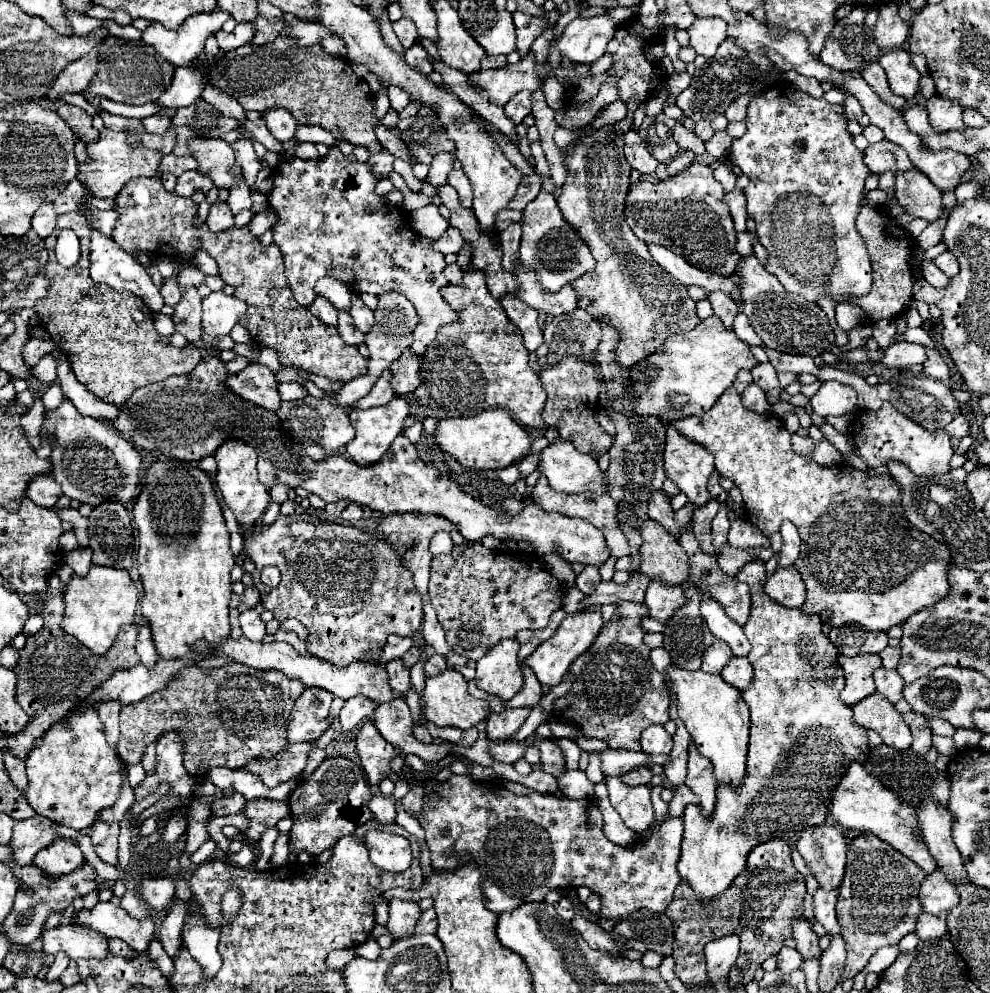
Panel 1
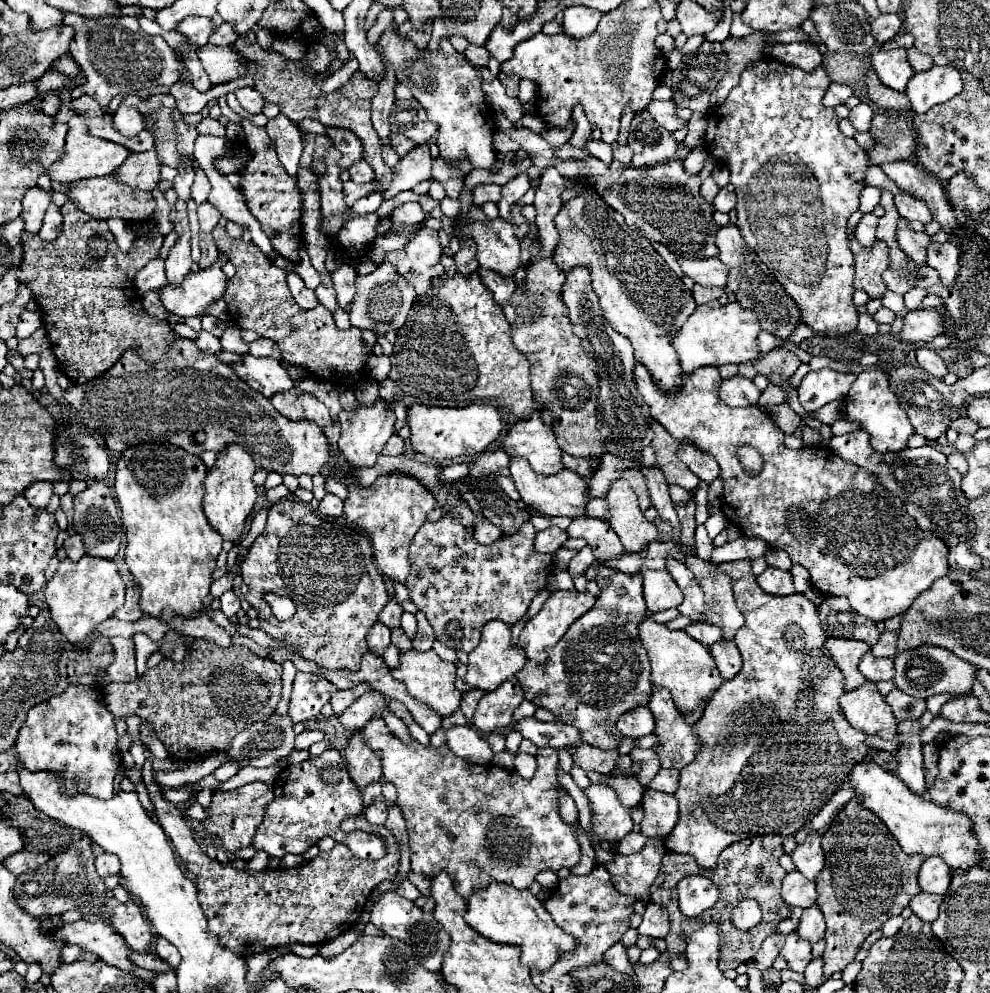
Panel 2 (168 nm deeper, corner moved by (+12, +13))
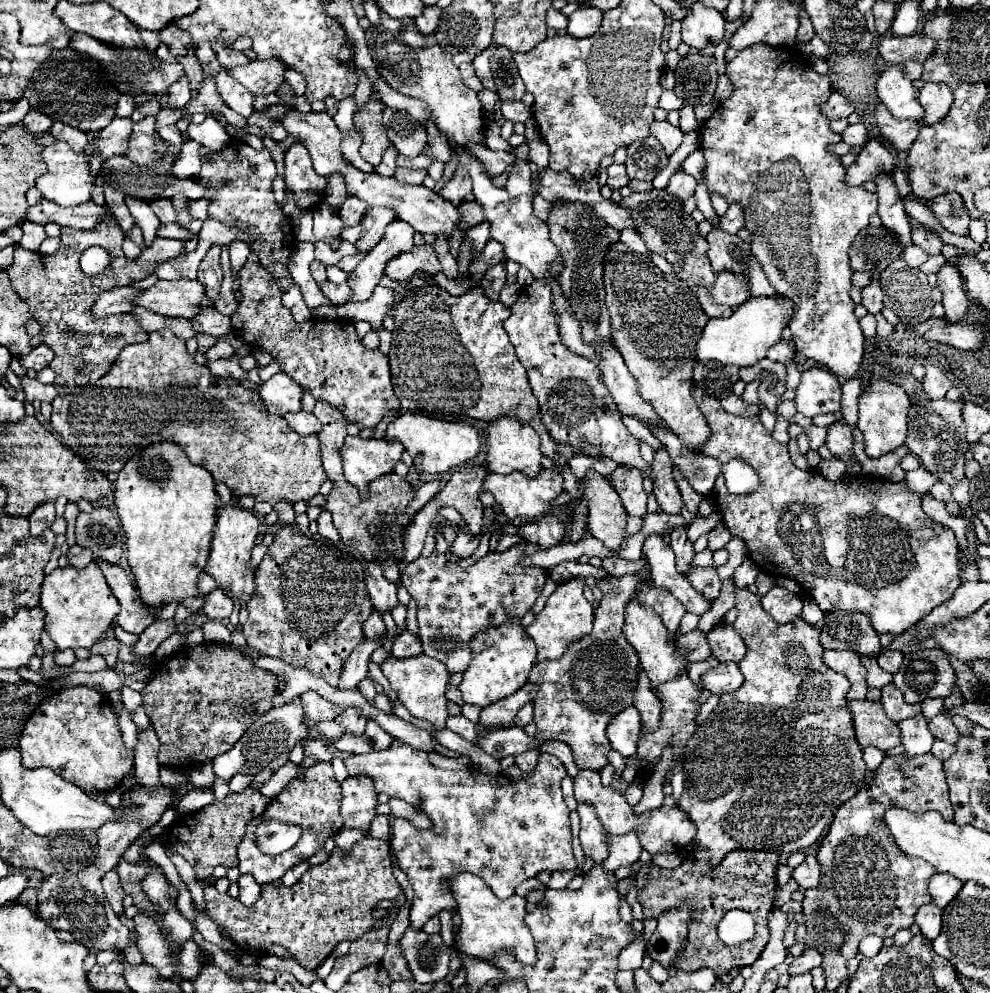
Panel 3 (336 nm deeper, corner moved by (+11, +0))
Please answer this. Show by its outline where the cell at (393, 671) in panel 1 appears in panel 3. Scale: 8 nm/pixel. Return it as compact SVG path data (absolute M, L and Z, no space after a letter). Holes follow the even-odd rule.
M375 608L371 612L371 616L369 616L369 620L365 620L365 624L363 624L363 634L369 640L377 640L377 638L381 638L385 634L385 624L381 620L381 614Z

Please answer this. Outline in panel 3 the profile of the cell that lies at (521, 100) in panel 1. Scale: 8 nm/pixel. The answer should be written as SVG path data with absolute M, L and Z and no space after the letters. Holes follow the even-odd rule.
M495 44L495 54L493 54L493 78L497 86L497 94L501 100L521 100L525 94L525 84L515 68L513 62L513 52L507 48L501 48Z

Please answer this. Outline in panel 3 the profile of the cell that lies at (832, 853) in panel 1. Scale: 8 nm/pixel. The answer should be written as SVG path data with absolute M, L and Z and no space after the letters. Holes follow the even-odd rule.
M805 856L805 860L793 870L791 874L797 884L807 890L807 888L815 888L819 884L819 864L815 860L815 856Z

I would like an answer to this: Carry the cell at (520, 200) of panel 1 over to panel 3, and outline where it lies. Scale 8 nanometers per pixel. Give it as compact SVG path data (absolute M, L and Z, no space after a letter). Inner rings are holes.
M465 202L461 208L459 208L461 216L459 216L459 224L461 228L471 228L471 226L477 226L481 220L483 220L483 212L481 212L481 206L477 202Z

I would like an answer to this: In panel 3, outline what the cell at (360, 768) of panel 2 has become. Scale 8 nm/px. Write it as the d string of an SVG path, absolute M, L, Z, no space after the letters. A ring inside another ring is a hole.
M349 776L343 784L343 800L341 800L341 818L343 828L357 828L369 834L369 824L375 818L377 794L373 782L365 776Z

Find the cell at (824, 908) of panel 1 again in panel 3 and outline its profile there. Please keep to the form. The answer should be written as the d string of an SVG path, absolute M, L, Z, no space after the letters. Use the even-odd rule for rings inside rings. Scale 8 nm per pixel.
M805 948L805 952L789 964L789 976L811 972L815 966L821 966L823 956L815 948Z

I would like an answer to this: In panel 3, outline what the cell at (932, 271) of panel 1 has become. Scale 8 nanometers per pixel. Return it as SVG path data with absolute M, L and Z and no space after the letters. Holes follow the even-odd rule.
M881 172L881 176L877 176L877 180L873 182L877 186L877 196L879 196L877 214L881 216L883 226L887 226L897 234L899 244L905 250L907 246L911 246L911 228L907 222L907 214L903 210L903 198L899 196L899 190L895 186L893 174Z

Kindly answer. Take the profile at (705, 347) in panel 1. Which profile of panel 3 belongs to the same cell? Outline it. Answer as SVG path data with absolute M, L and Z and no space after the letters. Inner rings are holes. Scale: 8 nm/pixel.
M777 296L751 298L741 304L729 318L711 318L697 342L697 360L699 362L721 362L733 366L751 366L757 360L767 356L767 350L781 340L781 330L793 318L793 302Z

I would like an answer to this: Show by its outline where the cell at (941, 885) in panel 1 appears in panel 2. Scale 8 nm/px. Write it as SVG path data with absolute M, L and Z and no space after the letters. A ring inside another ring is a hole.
M940 857L924 859L918 871L918 885L926 893L944 895L950 885L950 867Z

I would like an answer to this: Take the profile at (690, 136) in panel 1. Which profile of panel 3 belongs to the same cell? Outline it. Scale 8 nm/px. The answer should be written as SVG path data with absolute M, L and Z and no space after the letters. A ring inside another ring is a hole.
M657 120L651 124L651 136L659 140L667 156L671 156L683 140L683 132L677 126L671 126L669 122L657 122Z

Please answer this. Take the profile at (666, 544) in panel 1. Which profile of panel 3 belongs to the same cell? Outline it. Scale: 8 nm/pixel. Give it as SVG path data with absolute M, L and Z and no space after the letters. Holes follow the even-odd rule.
M589 470L581 484L585 488L583 500L587 502L589 510L587 522L591 534L597 540L601 540L609 550L617 552L621 542L625 540L627 520L627 512L621 504L619 494L613 488L609 488L611 484L607 484L607 480L595 470Z

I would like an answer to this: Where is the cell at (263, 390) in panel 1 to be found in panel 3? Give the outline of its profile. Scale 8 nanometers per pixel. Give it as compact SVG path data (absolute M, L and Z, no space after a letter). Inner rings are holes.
M283 372L271 376L259 388L259 394L267 406L267 412L277 414L277 416L285 416L289 412L301 410L303 392L305 390Z

